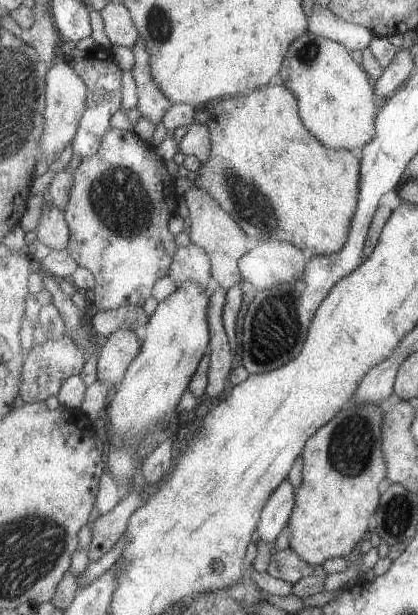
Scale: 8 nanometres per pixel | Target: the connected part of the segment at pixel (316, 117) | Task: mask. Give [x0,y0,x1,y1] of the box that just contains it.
[280,30,379,153]

